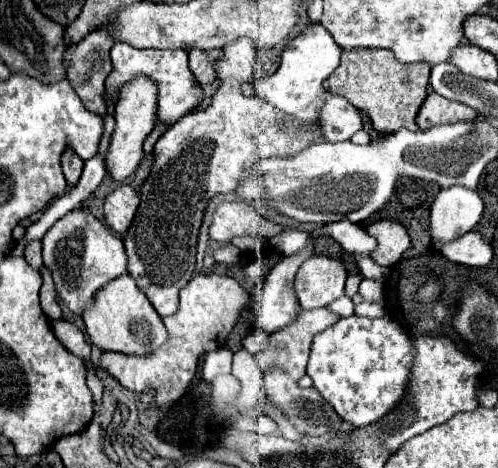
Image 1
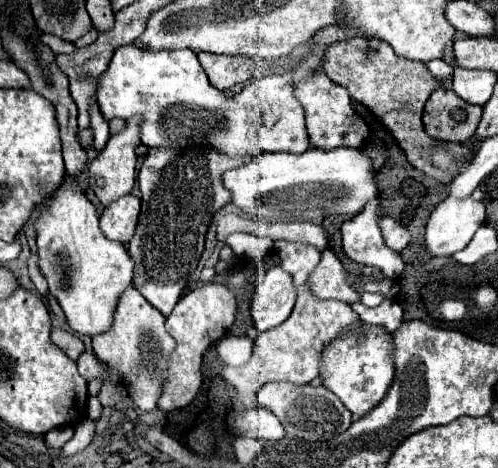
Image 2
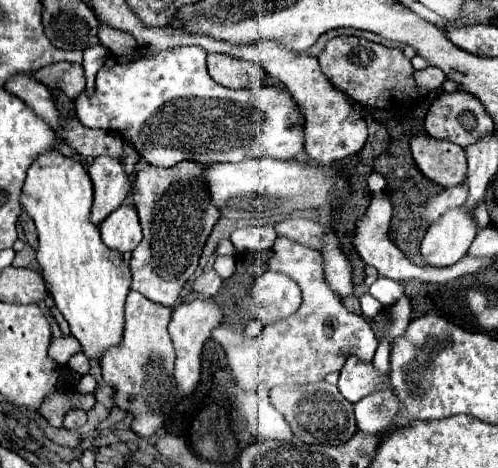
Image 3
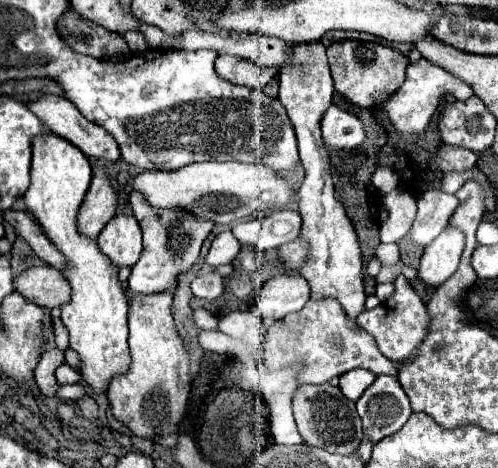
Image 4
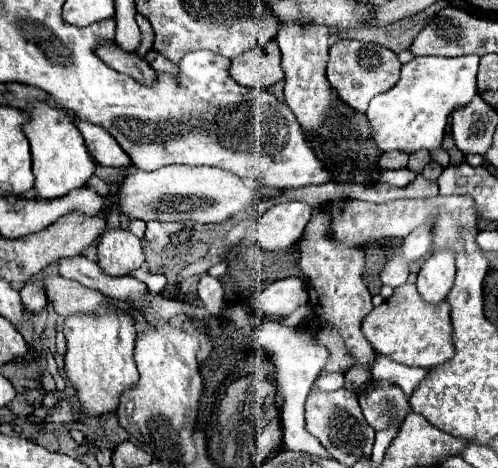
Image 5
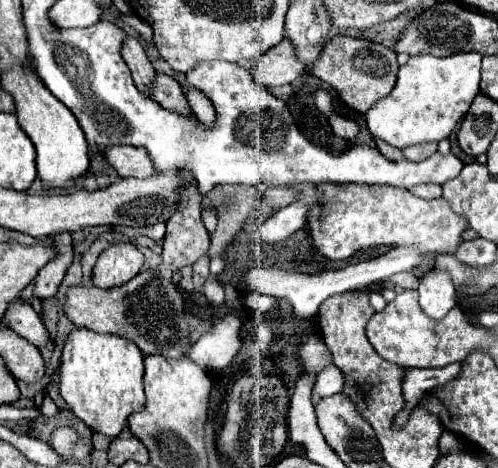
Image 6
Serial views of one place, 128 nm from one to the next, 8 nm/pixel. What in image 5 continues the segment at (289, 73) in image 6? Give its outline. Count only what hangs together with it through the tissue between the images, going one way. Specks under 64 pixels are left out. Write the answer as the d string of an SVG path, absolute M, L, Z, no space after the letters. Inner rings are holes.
M272 40L264 48L248 50L236 56L236 60L230 60L230 76L240 86L250 88L268 88L284 80L278 44Z

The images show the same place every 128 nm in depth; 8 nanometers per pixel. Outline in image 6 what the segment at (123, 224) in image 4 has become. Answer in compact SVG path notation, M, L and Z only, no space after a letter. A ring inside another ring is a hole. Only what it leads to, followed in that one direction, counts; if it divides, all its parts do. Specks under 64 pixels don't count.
M132 242L110 244L98 256L92 282L98 288L122 286L142 270L142 264L144 264L144 254Z

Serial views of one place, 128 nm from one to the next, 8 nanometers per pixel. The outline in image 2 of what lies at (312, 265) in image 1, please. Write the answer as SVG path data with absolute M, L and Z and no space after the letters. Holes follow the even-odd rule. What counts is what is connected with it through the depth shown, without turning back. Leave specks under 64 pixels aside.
M324 250L320 264L314 268L312 276L308 278L308 286L312 294L320 300L342 300L342 302L356 302L358 292L346 284L344 266L334 256L332 250Z

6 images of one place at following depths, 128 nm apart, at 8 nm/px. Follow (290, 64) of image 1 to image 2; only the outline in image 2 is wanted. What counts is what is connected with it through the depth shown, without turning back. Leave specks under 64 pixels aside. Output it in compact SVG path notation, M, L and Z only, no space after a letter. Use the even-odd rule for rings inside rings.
M134 44L120 46L118 50L128 50L128 56L114 56L108 70L100 76L98 86L98 106L106 120L112 118L130 118L134 114L142 116L142 144L144 146L158 146L158 148L184 148L194 144L204 144L218 148L226 154L236 156L258 156L260 152L292 152L302 154L310 148L308 144L308 132L304 128L304 108L296 100L294 84L296 80L302 80L304 76L312 76L312 72L322 70L322 62L326 56L328 46L326 44L314 44L310 48L310 56L306 60L300 60L298 66L288 70L280 76L266 76L252 84L248 84L240 94L226 98L220 90L212 88L208 82L206 72L202 70L196 54L192 50L160 50L160 52L146 52L136 48Z

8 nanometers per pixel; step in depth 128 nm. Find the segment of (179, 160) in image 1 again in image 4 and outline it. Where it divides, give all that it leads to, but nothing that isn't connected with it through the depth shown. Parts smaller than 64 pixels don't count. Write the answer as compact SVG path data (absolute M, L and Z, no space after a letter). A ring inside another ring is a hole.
M132 190L128 202L144 232L144 250L138 262L132 266L128 288L130 292L140 294L166 292L198 262L202 242L212 232L214 224L210 220L196 220L196 216L184 212L184 208L152 208L152 204L148 204L148 200L144 200L144 196L140 196L136 190Z

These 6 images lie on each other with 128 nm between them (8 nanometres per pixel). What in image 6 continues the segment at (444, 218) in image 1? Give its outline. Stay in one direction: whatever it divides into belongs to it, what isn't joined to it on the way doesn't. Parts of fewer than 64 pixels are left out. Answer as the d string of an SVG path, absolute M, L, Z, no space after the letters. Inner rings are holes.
M432 268L428 274L424 274L424 278L420 278L418 294L422 310L434 320L444 318L446 312L456 306L454 284L448 280L448 272L440 272L438 268Z

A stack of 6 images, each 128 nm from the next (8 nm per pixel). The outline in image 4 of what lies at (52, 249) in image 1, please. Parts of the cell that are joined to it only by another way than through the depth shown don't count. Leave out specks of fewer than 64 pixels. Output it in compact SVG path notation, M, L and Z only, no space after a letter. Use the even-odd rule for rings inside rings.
M48 132L48 136L38 136L32 140L32 168L30 168L30 188L24 194L24 202L26 202L26 210L28 214L42 226L42 232L46 234L46 238L64 254L66 258L66 268L62 270L64 278L68 280L70 288L72 288L72 298L68 304L62 304L62 322L70 332L70 348L76 350L82 358L82 382L86 382L88 386L92 386L96 392L102 392L108 388L112 376L116 376L118 372L126 372L128 370L128 362L130 362L130 354L128 354L128 326L126 326L126 314L128 314L128 298L126 298L126 288L118 278L118 268L116 264L112 264L112 260L108 260L94 238L80 234L80 230L76 228L76 212L80 210L80 204L90 188L90 178L92 178L92 168L88 158L72 144L68 144L68 140L54 136L52 132Z

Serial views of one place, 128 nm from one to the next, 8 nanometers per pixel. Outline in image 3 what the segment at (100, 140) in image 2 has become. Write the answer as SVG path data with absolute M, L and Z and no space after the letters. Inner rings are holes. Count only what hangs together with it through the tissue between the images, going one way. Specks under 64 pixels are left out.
M102 45L87 48L83 52L83 67L86 77L86 92L92 94L95 87L95 76L103 66L109 50Z

